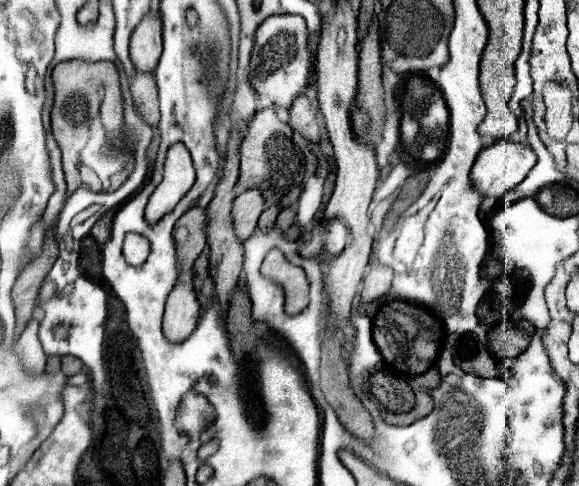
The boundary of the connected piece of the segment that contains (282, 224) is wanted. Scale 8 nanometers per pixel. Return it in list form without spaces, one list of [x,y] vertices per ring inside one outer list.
[[[286,207],[286,209],[280,211],[280,215],[278,215],[278,219],[276,219],[276,225],[278,225],[282,231],[288,231],[290,225],[294,223],[294,219],[296,219],[296,207]]]

